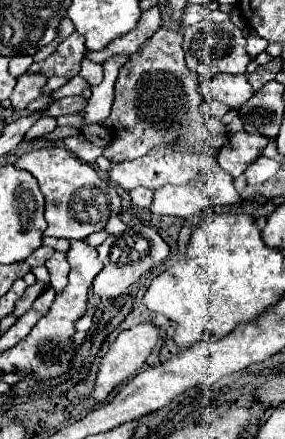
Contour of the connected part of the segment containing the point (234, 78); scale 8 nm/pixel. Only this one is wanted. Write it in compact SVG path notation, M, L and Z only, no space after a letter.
M214 75L208 81L200 81L200 95L206 101L222 101L230 111L238 111L252 95L246 75Z

